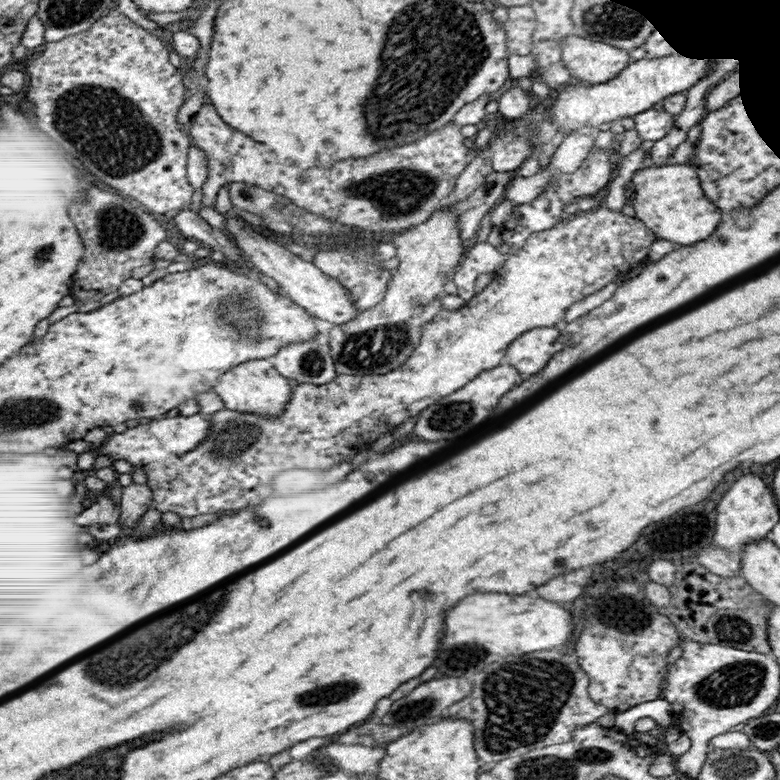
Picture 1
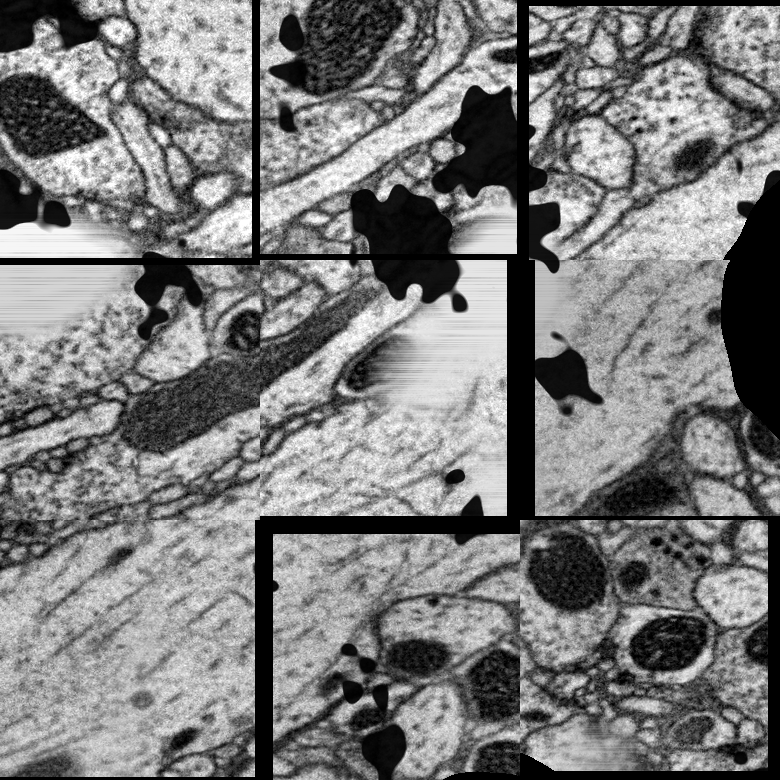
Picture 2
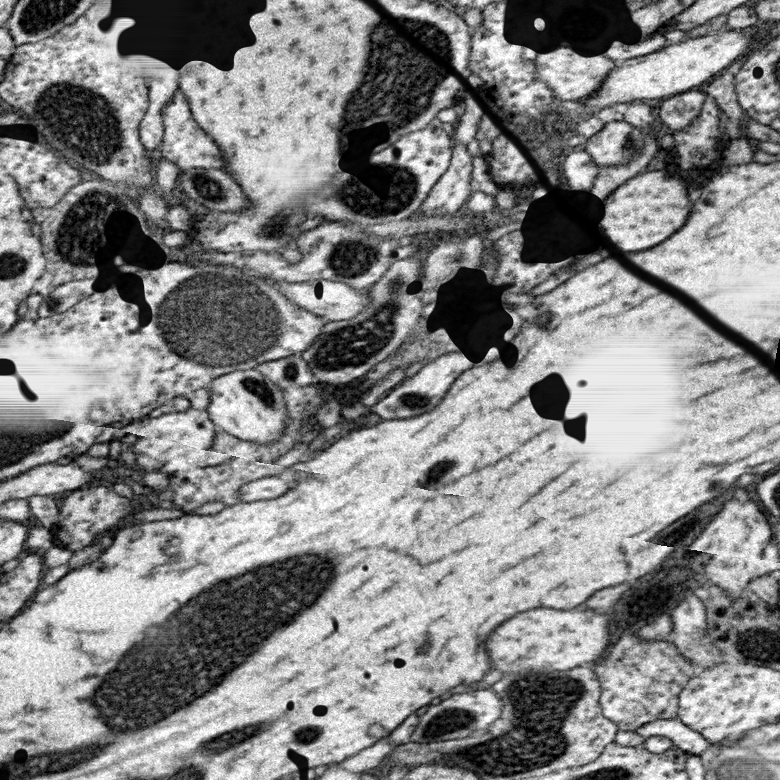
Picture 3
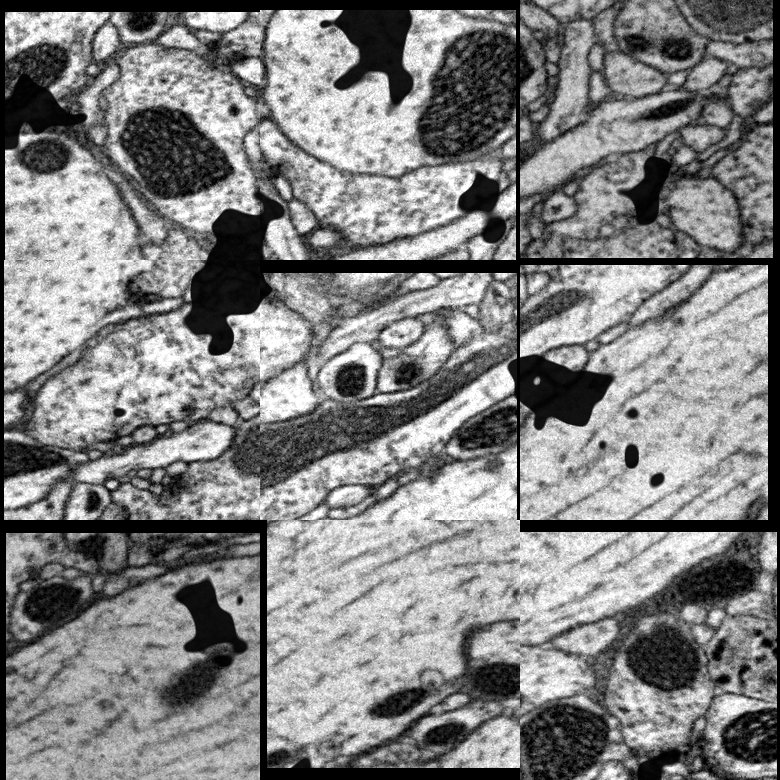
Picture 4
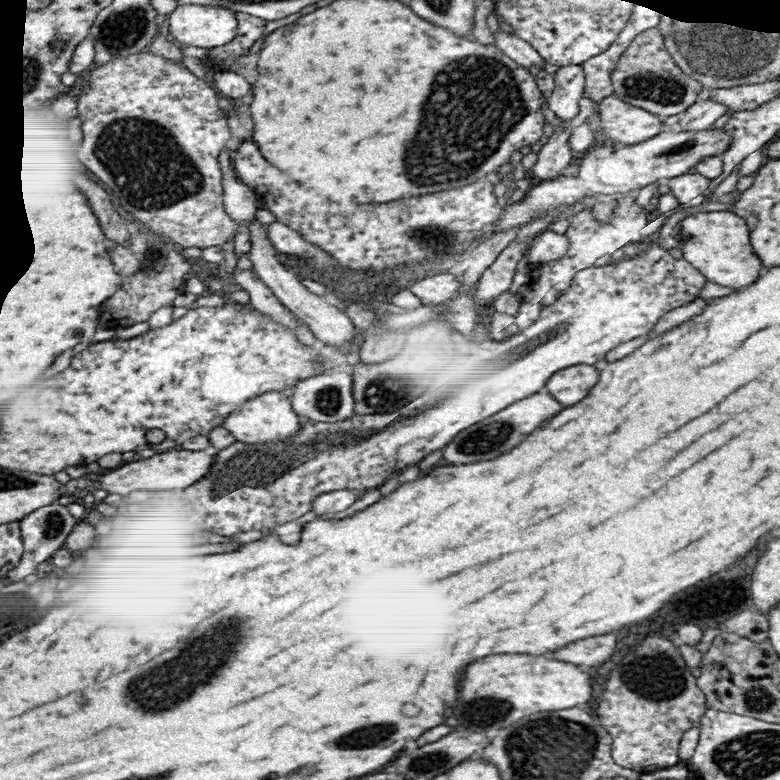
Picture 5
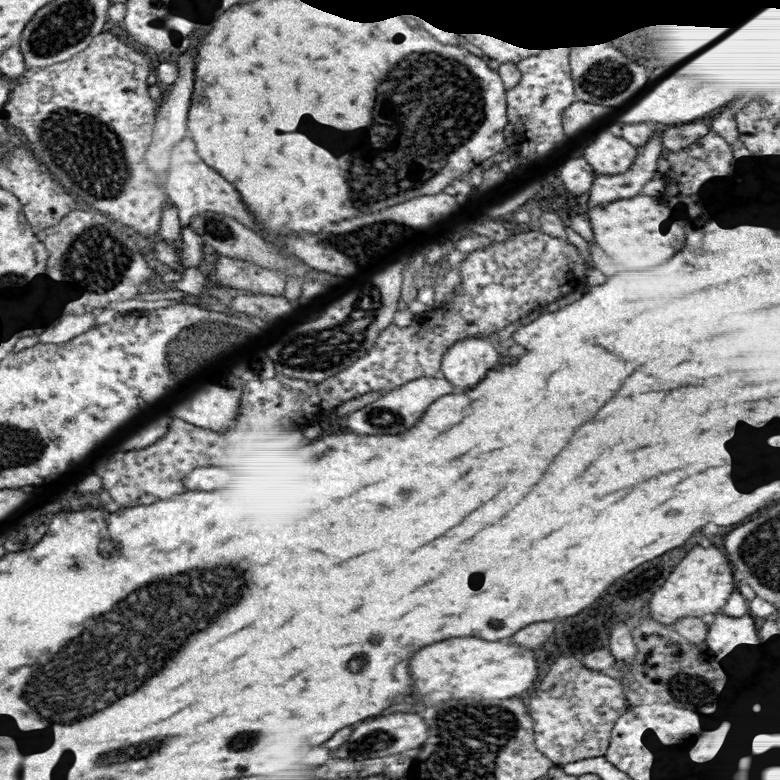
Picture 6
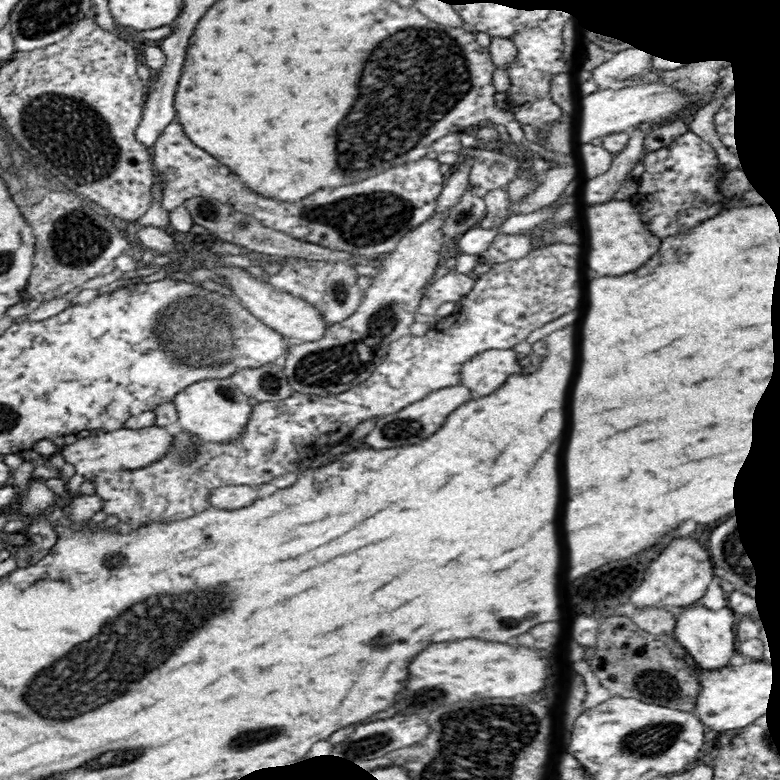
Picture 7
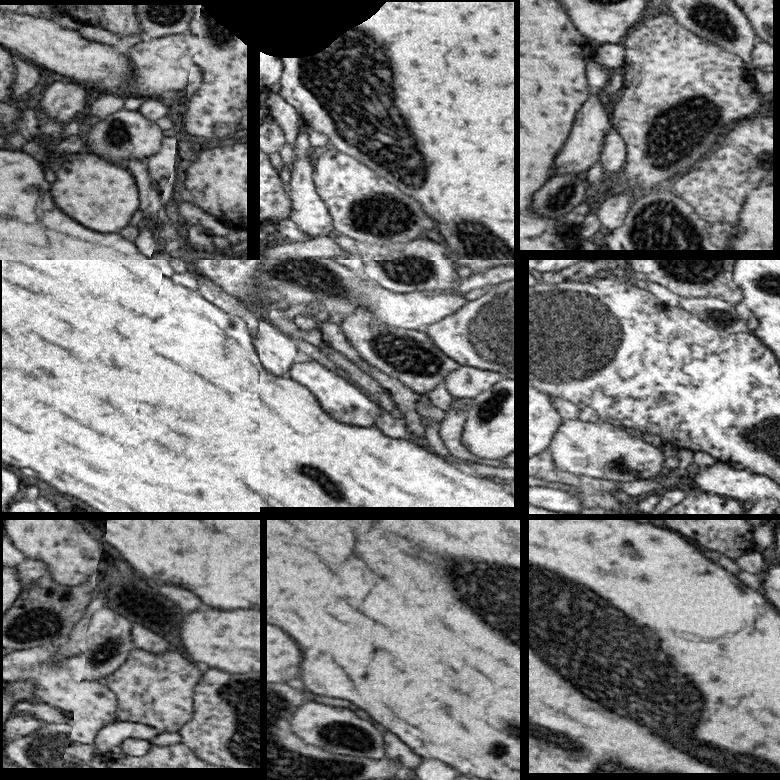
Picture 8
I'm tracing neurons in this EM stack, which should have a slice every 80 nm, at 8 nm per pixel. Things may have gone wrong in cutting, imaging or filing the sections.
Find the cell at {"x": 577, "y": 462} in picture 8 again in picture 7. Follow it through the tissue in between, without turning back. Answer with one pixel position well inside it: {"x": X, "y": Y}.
{"x": 124, "y": 449}

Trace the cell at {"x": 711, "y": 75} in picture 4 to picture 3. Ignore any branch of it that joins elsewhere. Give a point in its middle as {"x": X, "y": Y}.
{"x": 645, "y": 23}

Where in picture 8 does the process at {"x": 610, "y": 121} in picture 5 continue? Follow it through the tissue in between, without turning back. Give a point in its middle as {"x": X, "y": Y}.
{"x": 165, "y": 65}

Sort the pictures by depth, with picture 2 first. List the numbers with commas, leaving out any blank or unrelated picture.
2, 4, 5, 1, 7, 6, 3, 8

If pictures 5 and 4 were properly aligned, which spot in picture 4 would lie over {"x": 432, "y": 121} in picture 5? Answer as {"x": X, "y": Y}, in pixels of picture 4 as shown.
{"x": 445, "y": 95}

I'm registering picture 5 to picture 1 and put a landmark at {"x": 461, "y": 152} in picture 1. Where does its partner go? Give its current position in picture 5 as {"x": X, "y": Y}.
{"x": 496, "y": 207}

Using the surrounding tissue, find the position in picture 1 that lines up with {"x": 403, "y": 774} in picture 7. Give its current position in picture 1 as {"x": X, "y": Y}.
{"x": 457, "y": 734}

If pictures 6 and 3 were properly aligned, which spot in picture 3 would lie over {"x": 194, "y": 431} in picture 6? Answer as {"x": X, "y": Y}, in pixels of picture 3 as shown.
{"x": 231, "y": 438}

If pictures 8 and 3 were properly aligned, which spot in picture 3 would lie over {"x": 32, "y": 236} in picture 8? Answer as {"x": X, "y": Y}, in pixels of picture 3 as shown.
{"x": 712, "y": 254}

